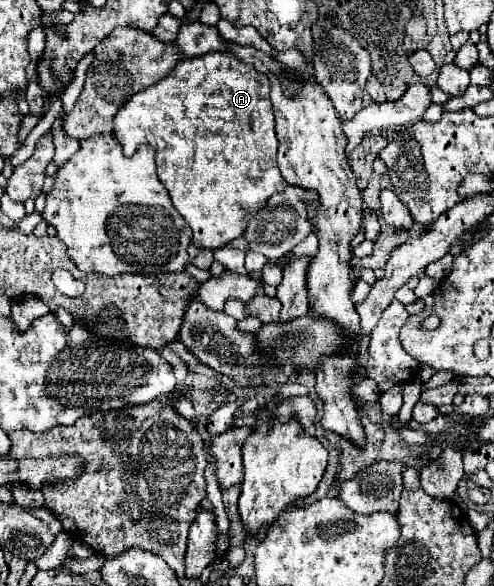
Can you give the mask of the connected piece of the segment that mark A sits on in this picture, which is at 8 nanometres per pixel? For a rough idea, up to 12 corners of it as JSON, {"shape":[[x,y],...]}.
{"shape":[[183,58],[113,118],[151,144],[193,244],[243,236],[285,181],[269,78]]}

